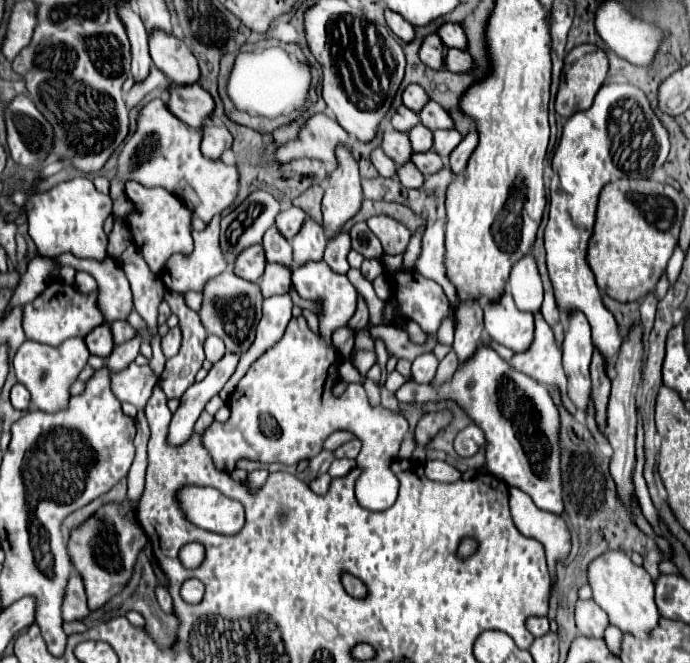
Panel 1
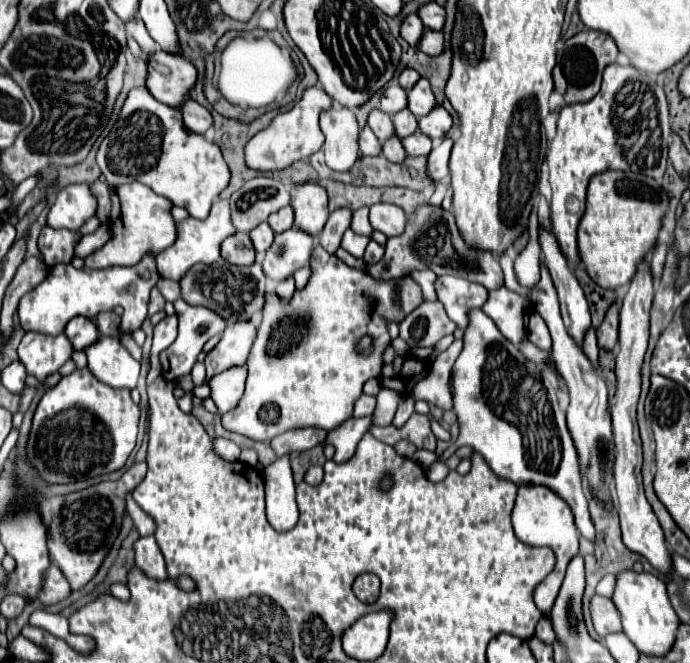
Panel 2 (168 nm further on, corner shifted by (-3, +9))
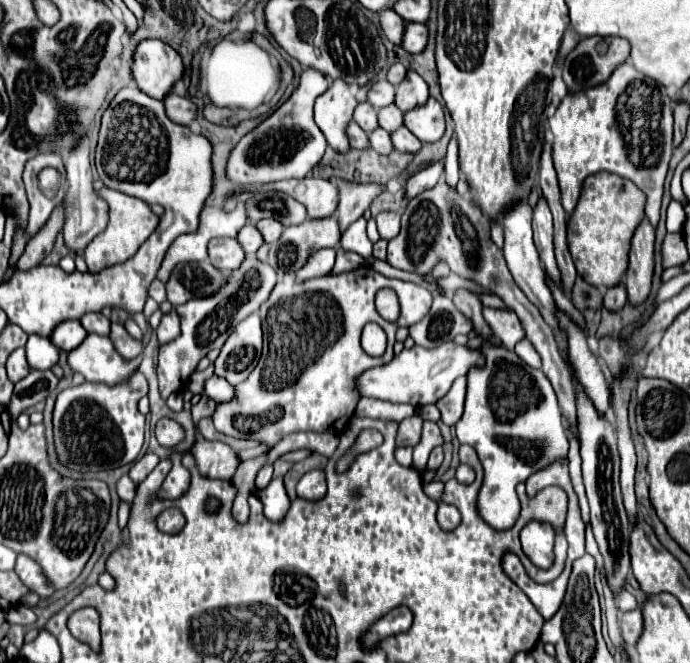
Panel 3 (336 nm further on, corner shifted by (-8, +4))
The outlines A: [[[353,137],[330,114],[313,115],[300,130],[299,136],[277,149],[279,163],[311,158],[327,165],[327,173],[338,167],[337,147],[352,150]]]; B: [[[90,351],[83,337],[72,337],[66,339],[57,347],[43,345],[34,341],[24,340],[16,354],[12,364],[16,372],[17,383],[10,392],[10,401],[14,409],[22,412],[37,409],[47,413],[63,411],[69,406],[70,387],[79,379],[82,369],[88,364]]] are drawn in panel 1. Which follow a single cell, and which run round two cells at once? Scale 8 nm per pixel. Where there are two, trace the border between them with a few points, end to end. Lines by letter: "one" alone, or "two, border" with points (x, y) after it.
A: one
B: two, border (18, 382), (29, 392), (32, 408)

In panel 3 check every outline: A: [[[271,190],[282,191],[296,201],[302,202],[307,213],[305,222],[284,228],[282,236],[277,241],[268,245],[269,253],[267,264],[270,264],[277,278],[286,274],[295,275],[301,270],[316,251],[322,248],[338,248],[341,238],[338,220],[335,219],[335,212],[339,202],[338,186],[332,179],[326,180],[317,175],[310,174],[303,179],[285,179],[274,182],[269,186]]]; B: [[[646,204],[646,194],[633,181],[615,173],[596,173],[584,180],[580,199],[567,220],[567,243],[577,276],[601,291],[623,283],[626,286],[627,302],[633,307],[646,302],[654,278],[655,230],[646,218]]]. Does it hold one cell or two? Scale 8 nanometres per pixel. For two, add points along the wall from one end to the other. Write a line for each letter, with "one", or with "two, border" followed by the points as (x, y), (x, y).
A: two, border (334, 216), (320, 218), (307, 218)
B: two, border (645, 217), (638, 224), (630, 239), (628, 262), (623, 282)

